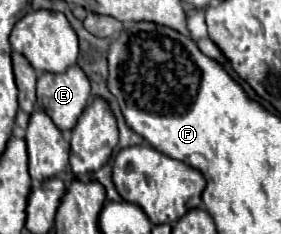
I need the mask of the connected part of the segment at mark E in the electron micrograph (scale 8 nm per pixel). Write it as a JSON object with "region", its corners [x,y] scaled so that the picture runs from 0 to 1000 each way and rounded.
{"region":[[[256,278],[214,321],[135,321],[128,406],[142,466],[171,483],[199,543],[214,560],[249,560],[320,440],[320,346],[278,278]]]}

